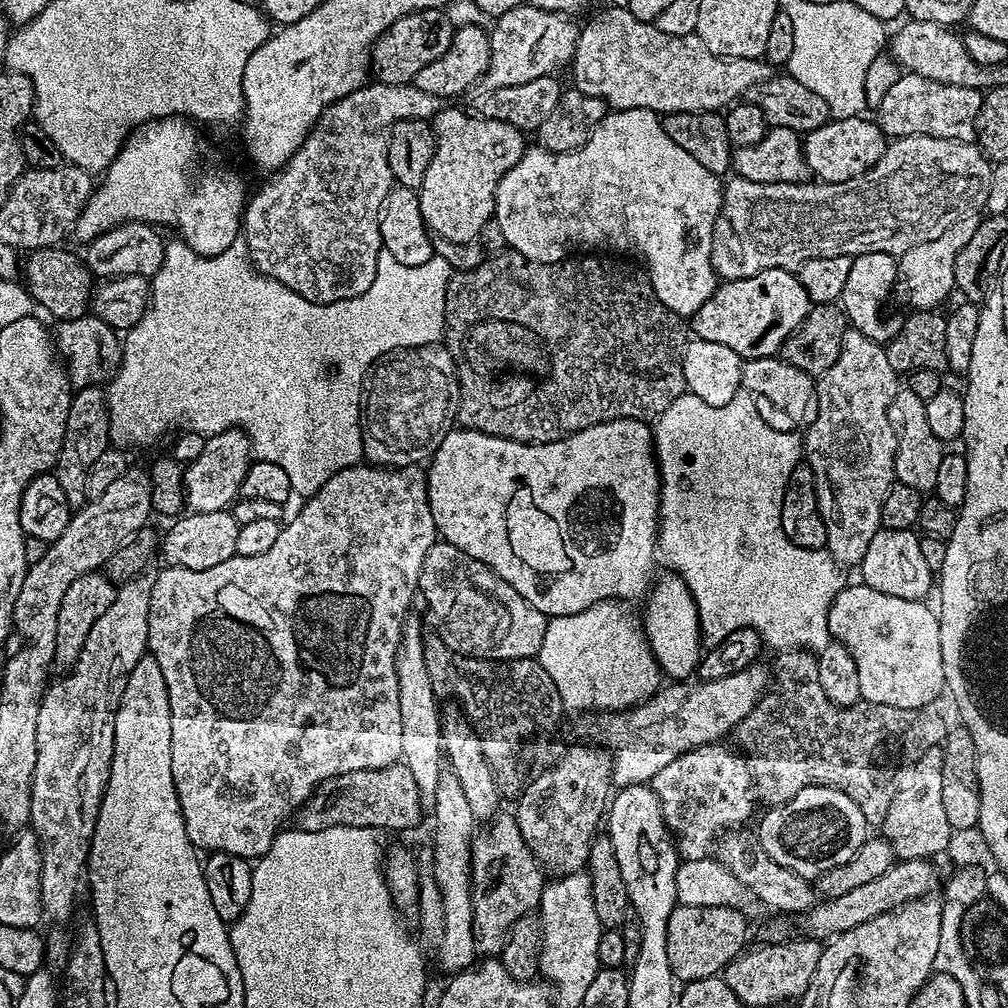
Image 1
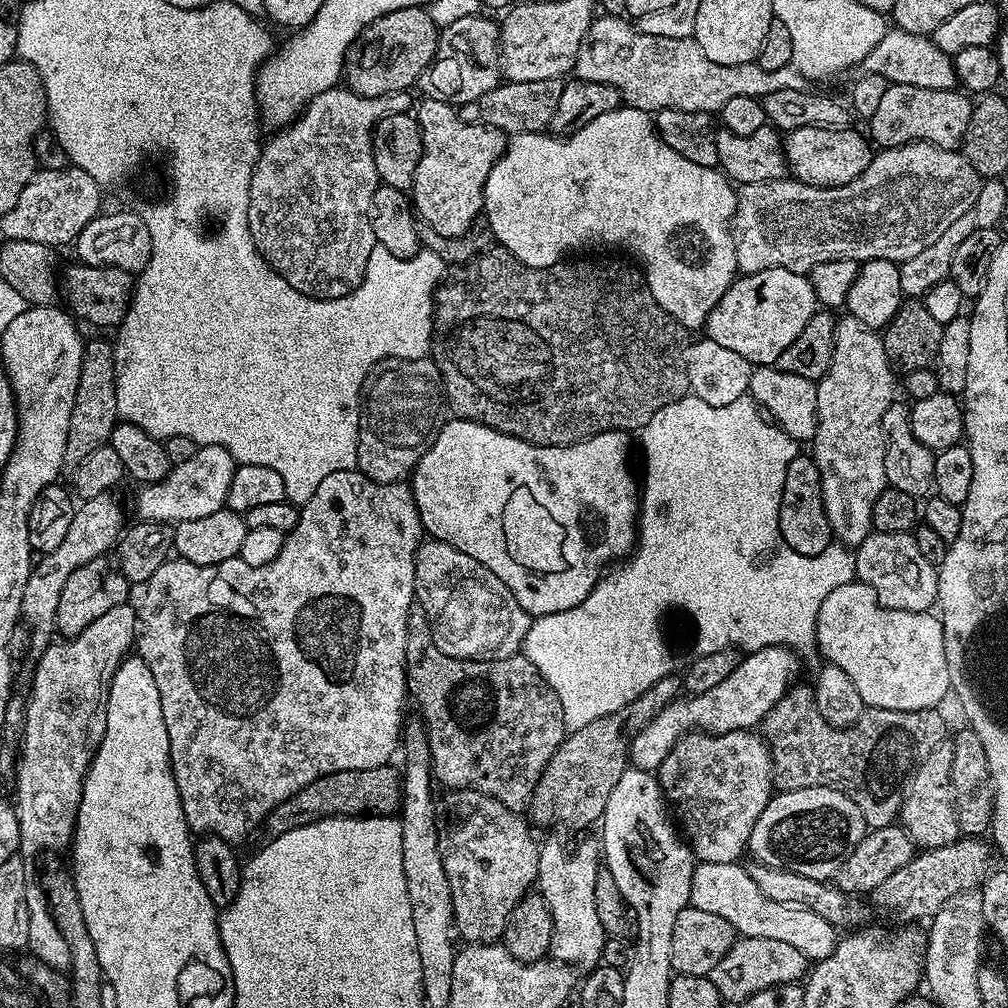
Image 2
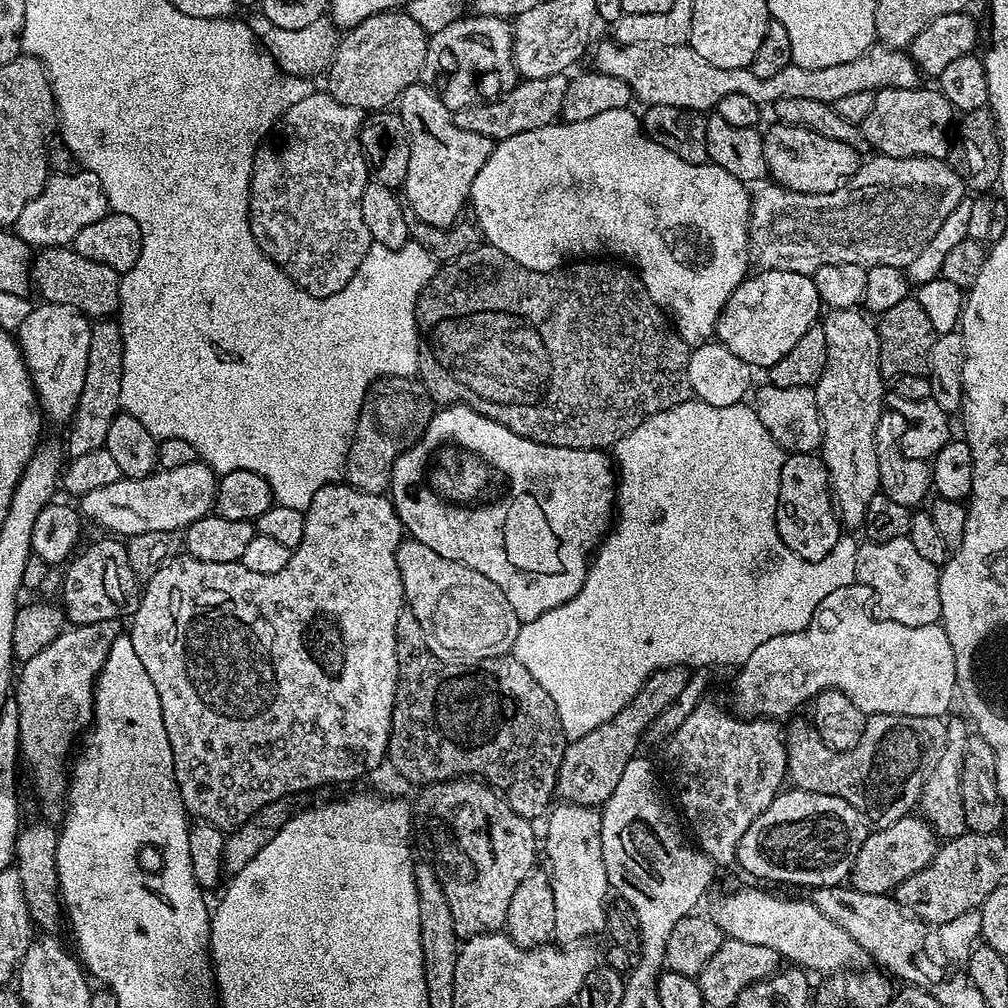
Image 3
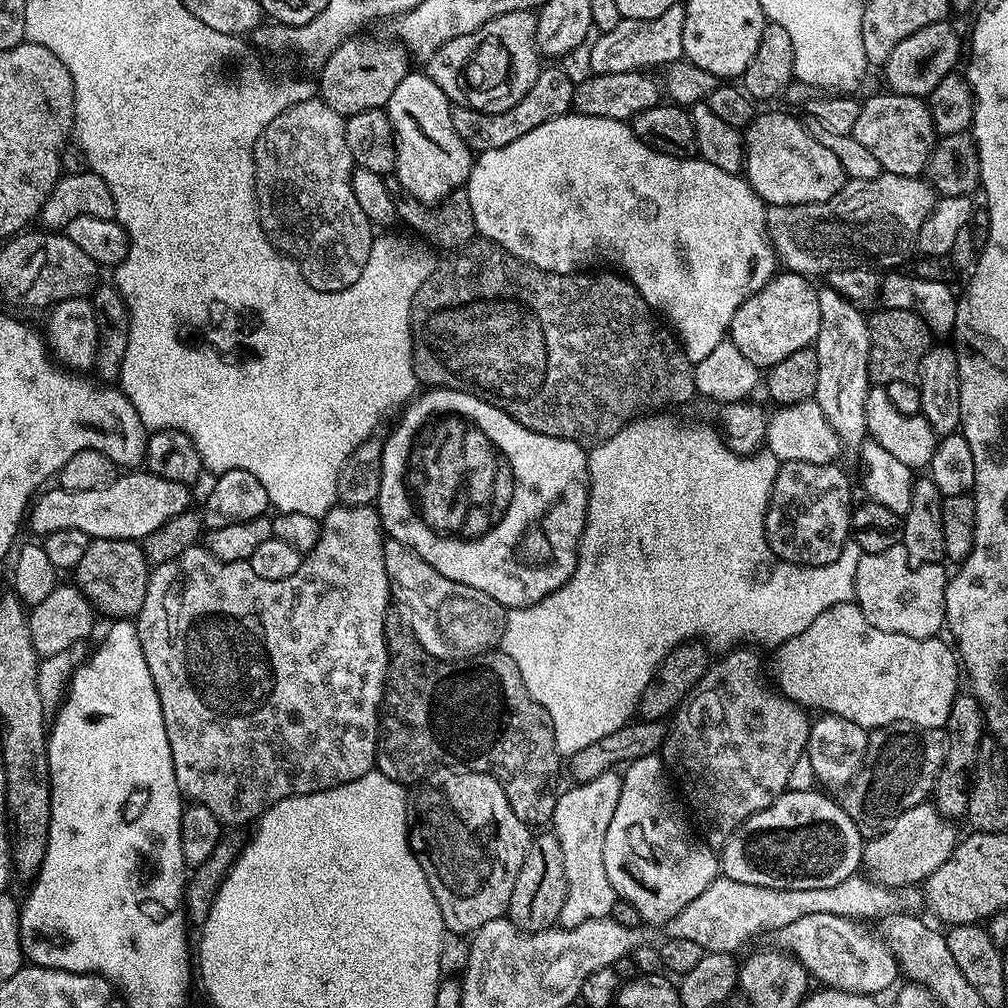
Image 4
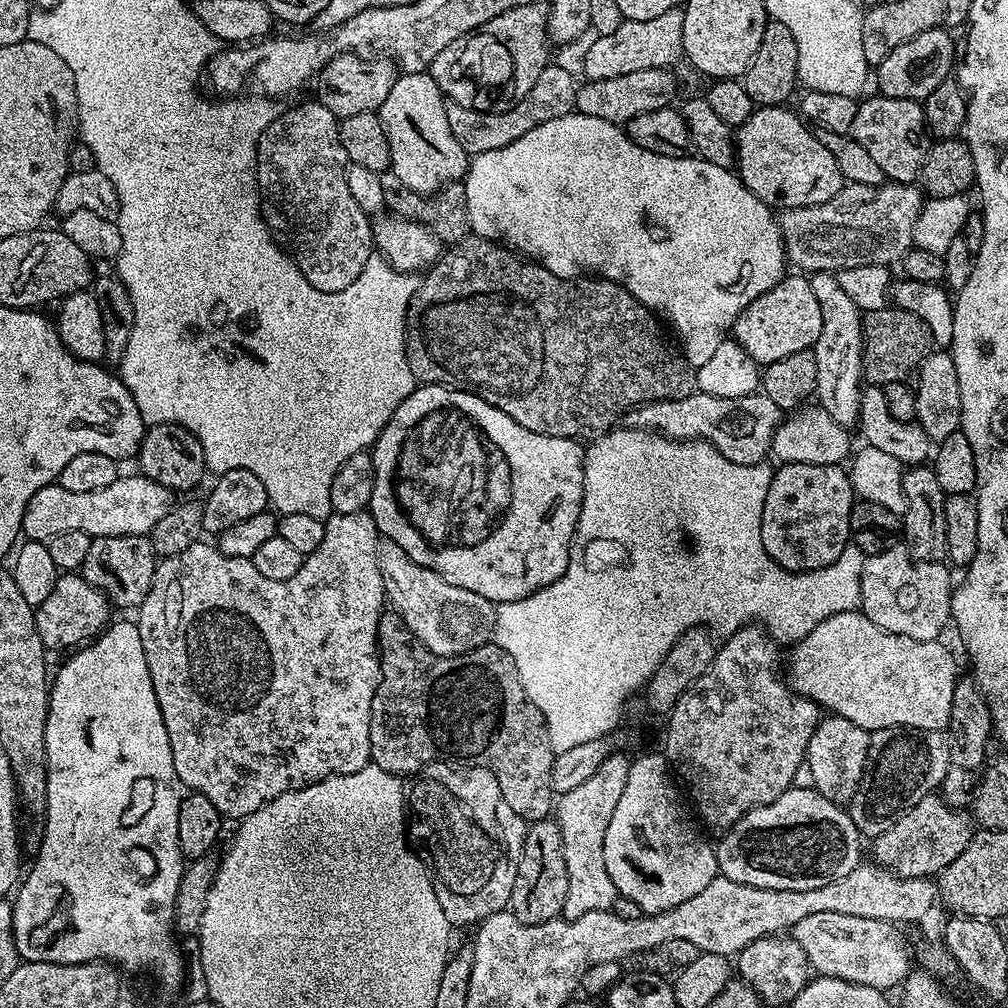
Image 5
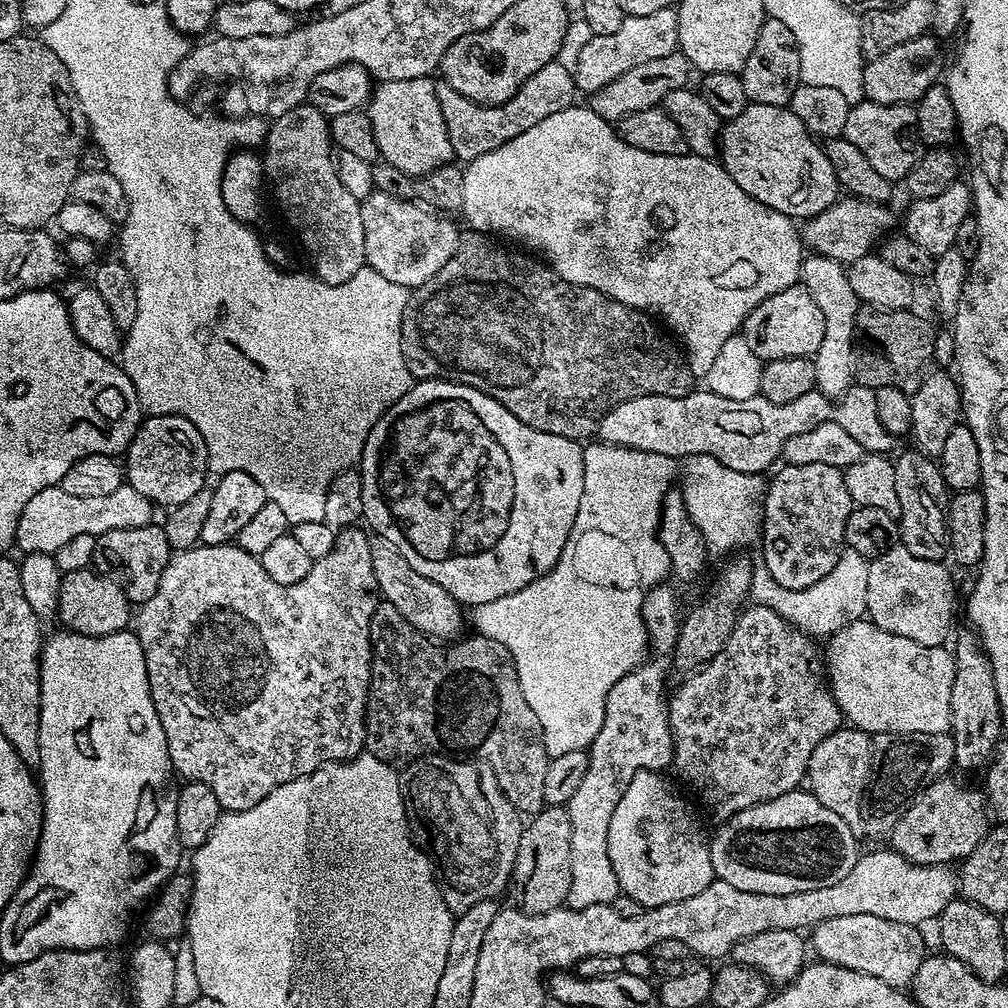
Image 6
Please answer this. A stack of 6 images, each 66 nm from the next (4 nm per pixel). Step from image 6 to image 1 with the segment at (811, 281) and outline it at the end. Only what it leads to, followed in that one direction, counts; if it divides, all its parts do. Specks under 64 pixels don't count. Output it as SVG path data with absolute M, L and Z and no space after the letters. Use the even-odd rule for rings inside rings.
M855 330L844 335L842 350L816 385L816 415L807 425L808 433L802 436L802 456L810 466L816 483L818 510L826 522L826 551L835 558L841 569L855 569L866 558L870 538L880 531L882 502L896 480L896 451L898 428L890 415L892 401L898 391L898 373L890 366L885 345L876 343Z

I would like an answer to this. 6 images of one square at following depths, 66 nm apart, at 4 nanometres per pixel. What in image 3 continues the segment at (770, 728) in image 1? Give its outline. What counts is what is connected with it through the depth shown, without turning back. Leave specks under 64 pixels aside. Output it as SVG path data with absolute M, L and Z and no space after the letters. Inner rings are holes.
M882 714L869 715L864 721L864 732L860 741L849 752L836 752L825 744L815 727L807 719L796 720L786 728L786 747L788 749L788 775L801 792L821 792L842 798L854 806L854 810L864 821L876 828L885 828L909 815L917 807L914 793L924 783L926 773L942 754L944 743L948 740L948 725L938 716L895 716Z

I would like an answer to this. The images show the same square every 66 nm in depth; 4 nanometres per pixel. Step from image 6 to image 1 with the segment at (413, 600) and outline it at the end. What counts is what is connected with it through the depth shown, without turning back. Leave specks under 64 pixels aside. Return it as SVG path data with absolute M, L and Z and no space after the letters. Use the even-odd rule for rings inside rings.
M437 542L426 550L426 558L422 562L419 595L424 595L424 604L428 607L428 616L432 619L431 627L446 642L449 652L457 656L473 656L479 660L526 660L535 657L542 646L542 638L546 634L549 617L544 616L510 582L506 582L494 570L490 570L482 562L470 558L458 546L450 546Z

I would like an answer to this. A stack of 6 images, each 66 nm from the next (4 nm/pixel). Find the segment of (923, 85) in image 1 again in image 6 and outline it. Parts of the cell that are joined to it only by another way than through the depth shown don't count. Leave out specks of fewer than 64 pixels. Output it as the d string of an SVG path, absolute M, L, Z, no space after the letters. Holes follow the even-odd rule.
M863 99L859 104L851 105L843 139L858 146L870 166L874 166L882 178L893 182L903 181L910 170L914 170L922 155L918 118L912 104L876 104L872 100Z

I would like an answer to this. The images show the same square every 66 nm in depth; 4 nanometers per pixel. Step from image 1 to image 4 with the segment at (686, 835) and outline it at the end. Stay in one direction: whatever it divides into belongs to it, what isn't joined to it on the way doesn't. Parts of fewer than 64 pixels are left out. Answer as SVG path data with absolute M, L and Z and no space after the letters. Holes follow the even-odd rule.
M733 650L727 654L721 655L720 660L717 662L709 663L708 669L704 671L703 678L695 686L692 691L688 693L683 704L676 709L674 715L670 720L670 727L668 730L668 737L664 739L664 747L662 749L662 759L665 769L670 773L671 779L678 785L680 783L679 791L684 791L683 799L688 799L687 807L693 808L696 811L696 816L700 819L702 827L708 831L706 835L707 843L713 846L723 845L724 842L740 827L741 824L745 824L749 818L754 815L755 812L762 811L766 806L773 804L778 797L785 792L789 787L788 779L792 776L792 771L796 768L796 763L800 758L805 755L808 747L808 729L810 727L810 716L805 709L800 705L793 702L793 700L787 700L779 694L773 694L764 686L760 681L760 668L756 662L756 656L752 650Z

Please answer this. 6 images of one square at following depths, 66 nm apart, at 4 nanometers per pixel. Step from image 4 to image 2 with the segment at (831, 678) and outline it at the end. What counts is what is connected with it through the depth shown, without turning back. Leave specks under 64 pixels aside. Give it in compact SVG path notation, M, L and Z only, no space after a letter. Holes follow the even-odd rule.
M859 582L843 584L838 590L826 594L826 602L818 610L816 619L815 647L825 657L827 663L838 666L850 674L862 702L868 708L882 710L926 710L943 705L943 700L950 696L950 666L946 666L946 642L939 615L931 611L911 612L883 608L880 600L870 586ZM759 648L757 652L747 653L741 659L738 667L727 678L722 678L722 682L718 682L718 686L706 690L706 694L685 695L683 698L672 700L642 731L632 736L631 763L635 767L645 770L659 769L666 754L670 754L670 750L674 750L676 743L687 732L742 732L755 729L767 716L768 711L793 687L794 681L792 679L795 678L796 671L800 668L796 656L797 653L791 648Z

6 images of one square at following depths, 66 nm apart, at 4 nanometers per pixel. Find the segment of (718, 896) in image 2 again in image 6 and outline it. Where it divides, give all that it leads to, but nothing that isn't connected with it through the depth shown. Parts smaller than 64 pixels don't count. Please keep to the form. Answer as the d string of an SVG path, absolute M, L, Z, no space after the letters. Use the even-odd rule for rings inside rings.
M846 914L826 918L815 925L810 932L810 948L820 955L817 957L825 964L838 964L843 968L865 972L904 990L911 985L914 974L918 974L918 966L922 966L926 955L920 932L919 927L874 918L874 914Z

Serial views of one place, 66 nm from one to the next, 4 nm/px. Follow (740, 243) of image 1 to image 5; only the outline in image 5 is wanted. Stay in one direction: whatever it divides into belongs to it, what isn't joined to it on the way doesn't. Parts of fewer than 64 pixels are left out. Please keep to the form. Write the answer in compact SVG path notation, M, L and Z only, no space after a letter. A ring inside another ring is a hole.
M885 182L878 186L862 186L845 183L830 202L822 202L805 208L786 208L779 213L780 237L784 243L784 255L789 261L797 264L797 269L805 273L830 272L837 273L850 266L866 266L867 264L883 264L901 261L913 247L912 235L914 222L918 222L918 214L922 207L922 192L915 183L897 184Z

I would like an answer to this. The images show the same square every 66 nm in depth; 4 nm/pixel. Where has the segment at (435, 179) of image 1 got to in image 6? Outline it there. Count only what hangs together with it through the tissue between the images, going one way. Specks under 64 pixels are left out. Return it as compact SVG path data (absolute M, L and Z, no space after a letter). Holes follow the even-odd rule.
M429 77L377 83L366 111L378 142L379 159L383 163L398 166L398 170L407 176L425 176L444 164L453 163L450 134L446 134L446 122L442 122L436 84Z

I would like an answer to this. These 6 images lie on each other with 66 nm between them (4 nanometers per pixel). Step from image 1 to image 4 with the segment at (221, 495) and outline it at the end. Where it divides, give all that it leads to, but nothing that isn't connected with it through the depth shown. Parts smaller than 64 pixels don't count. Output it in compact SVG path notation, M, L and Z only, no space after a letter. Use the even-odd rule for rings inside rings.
M128 470L117 475L114 482L98 490L82 490L81 492L68 492L65 488L53 486L49 492L41 494L32 510L32 528L37 537L44 537L50 532L60 528L76 528L85 532L90 538L97 540L135 540L143 541L144 537L159 528L165 527L174 517L189 511L192 496L188 493L189 485L183 480L167 480L156 476L147 470Z

